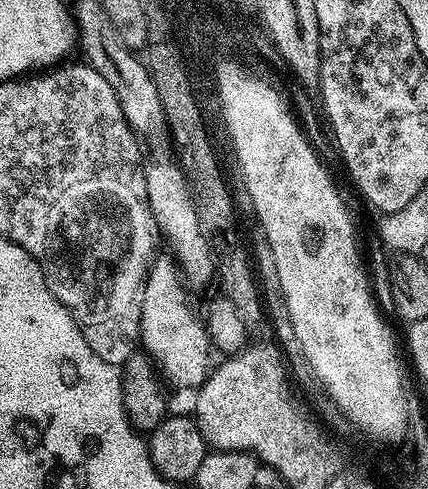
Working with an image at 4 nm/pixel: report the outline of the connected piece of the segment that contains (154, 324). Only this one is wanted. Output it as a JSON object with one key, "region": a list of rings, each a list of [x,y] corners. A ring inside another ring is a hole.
{"region":[[[156,254],[147,275],[139,337],[142,350],[151,356],[169,383],[171,381],[179,387],[198,389],[213,370],[213,346],[200,312],[198,315],[191,304],[191,295],[186,285],[183,269],[175,255]]]}

